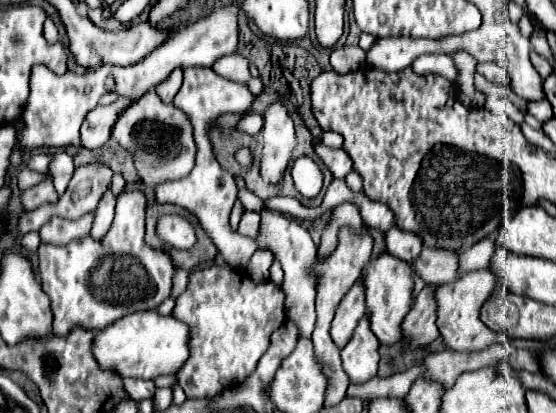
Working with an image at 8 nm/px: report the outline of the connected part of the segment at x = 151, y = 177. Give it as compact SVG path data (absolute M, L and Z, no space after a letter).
M154 90L118 114L110 138L134 156L140 178L150 186L154 186L154 182L184 178L194 166L196 146L192 142L192 126L188 126L188 120L176 106L164 104Z

